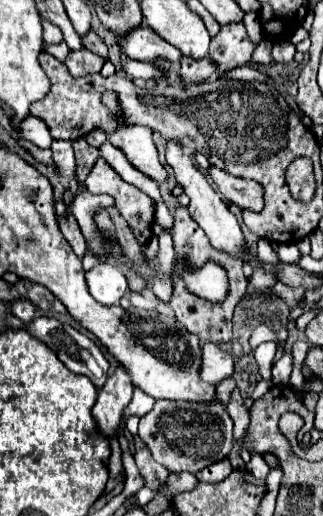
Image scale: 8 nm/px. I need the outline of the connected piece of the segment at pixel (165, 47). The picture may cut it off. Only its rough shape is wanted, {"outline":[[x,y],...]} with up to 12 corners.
{"outline":[[148,24],[116,44],[124,56],[178,62],[178,48],[152,32]]}

